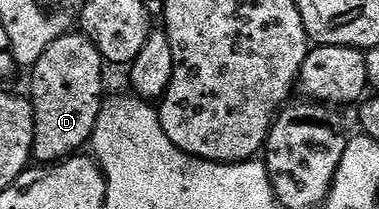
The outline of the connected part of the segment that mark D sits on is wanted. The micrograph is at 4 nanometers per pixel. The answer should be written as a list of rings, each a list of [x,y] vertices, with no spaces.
[[[81,31],[63,34],[55,43],[51,43],[51,47],[47,47],[47,51],[43,51],[39,63],[32,65],[33,151],[31,157],[34,162],[52,165],[65,160],[66,157],[80,154],[84,150],[81,148],[84,145],[86,148],[92,142],[95,123],[99,119],[99,111],[107,96],[105,69],[107,70],[107,62],[97,49],[97,45]]]

